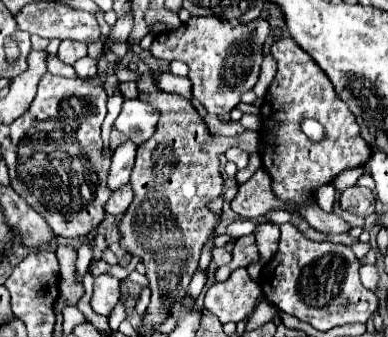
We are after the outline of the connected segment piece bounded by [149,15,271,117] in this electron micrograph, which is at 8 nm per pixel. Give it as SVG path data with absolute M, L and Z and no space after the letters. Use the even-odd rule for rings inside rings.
M193 17L183 23L177 31L163 31L155 35L151 55L163 61L183 61L189 67L189 79L193 85L193 97L215 115L231 113L239 103L241 95L251 91L259 79L263 63L263 45L271 27L267 19L253 19L243 23L241 19L221 17Z

